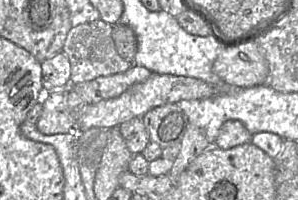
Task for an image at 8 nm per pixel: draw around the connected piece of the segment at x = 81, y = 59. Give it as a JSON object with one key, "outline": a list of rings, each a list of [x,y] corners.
{"outline":[[[98,19],[77,25],[69,30],[62,51],[67,55],[71,65],[70,84],[123,73],[134,65],[118,54],[112,38],[112,29],[112,24]]]}

